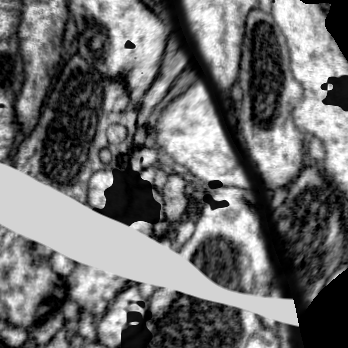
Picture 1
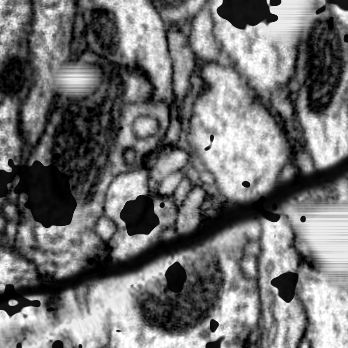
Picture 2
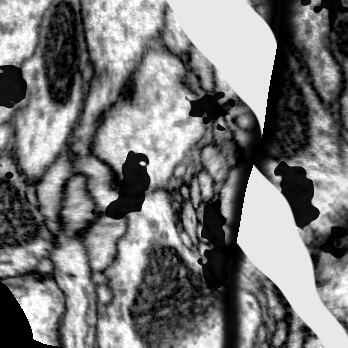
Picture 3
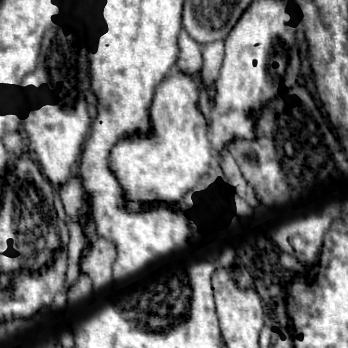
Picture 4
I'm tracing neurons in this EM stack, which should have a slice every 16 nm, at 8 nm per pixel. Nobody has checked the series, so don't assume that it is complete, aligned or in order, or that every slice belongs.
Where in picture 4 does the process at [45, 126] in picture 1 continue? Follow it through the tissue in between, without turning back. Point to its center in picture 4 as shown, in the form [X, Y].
[300, 168]

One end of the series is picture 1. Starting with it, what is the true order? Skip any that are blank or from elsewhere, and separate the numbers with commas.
1, 2, 3, 4

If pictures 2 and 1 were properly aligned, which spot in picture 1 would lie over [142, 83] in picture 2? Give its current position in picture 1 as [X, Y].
[118, 97]

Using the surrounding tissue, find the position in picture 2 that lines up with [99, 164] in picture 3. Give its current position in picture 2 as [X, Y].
[283, 171]

